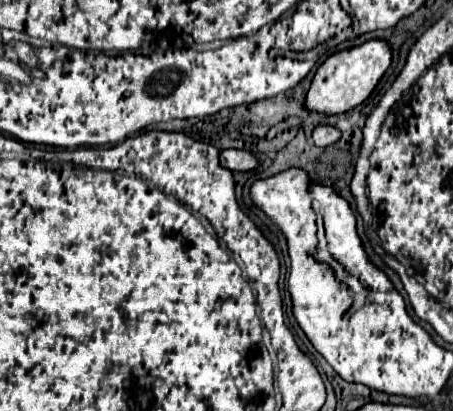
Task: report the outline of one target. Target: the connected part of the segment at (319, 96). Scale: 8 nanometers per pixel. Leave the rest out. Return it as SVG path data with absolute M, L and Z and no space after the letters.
M369 40L359 46L331 54L319 66L311 82L305 106L311 112L321 112L321 114L341 114L355 108L357 104L369 98L369 94L375 90L375 86L391 66L391 62L393 62L393 50L387 40Z

